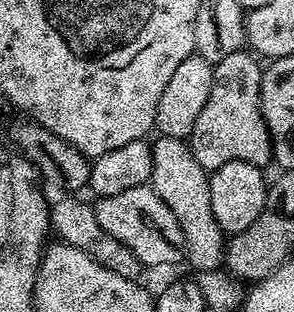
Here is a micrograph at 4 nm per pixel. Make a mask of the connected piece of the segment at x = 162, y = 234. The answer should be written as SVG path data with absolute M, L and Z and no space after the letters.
M151 184L130 187L130 191L121 191L118 195L101 197L95 202L96 218L106 235L114 235L118 243L126 243L130 251L140 260L141 266L176 265L185 260L184 236L174 211L162 203L162 199L152 190Z

